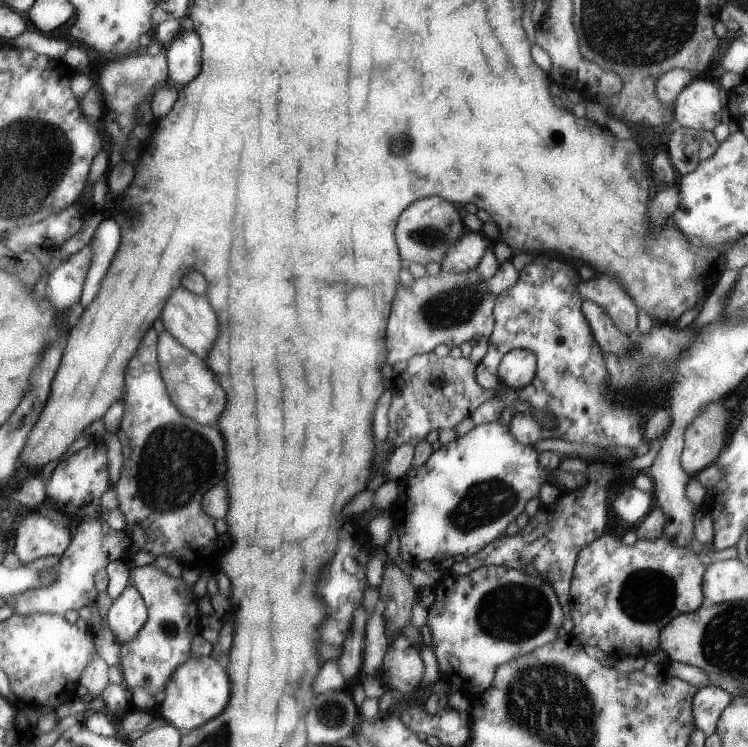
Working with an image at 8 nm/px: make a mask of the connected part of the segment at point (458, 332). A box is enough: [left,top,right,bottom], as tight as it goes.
[386,260,521,367]

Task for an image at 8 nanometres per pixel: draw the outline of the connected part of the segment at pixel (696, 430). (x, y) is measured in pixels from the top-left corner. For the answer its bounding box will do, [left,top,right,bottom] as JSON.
[681,400,732,476]

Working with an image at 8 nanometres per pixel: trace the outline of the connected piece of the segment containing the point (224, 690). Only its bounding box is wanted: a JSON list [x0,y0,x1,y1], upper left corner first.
[160,655,230,731]

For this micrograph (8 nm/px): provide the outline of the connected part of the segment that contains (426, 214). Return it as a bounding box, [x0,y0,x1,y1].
[398,196,464,267]

